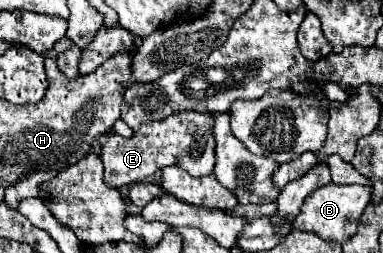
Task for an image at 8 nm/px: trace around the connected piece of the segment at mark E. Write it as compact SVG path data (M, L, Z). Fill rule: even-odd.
M184 111L170 115L164 121L144 123L132 139L124 139L120 135L110 135L104 143L104 151L100 155L104 163L104 181L114 187L126 187L136 181L144 181L146 177L154 175L158 169L166 165L178 165L180 169L188 171L192 177L210 175L214 171L214 115L198 113L198 111Z

